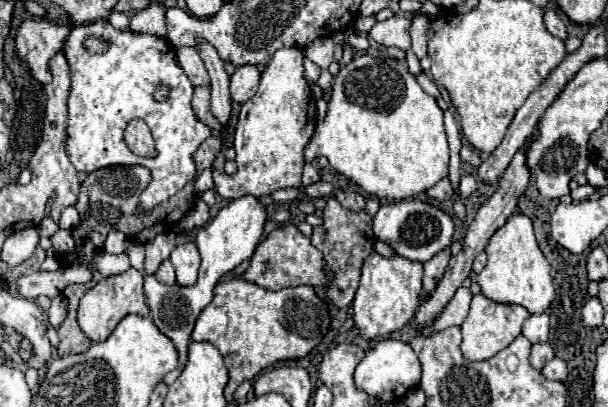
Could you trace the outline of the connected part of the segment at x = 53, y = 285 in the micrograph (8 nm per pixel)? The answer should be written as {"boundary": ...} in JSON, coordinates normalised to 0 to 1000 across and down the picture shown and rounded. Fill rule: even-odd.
{"boundary":[[[97,658],[94,668],[58,663],[54,673],[28,683],[28,713],[35,727],[48,737],[58,737],[67,722],[90,732],[110,698],[143,693],[146,683],[150,683],[146,658]]]}

